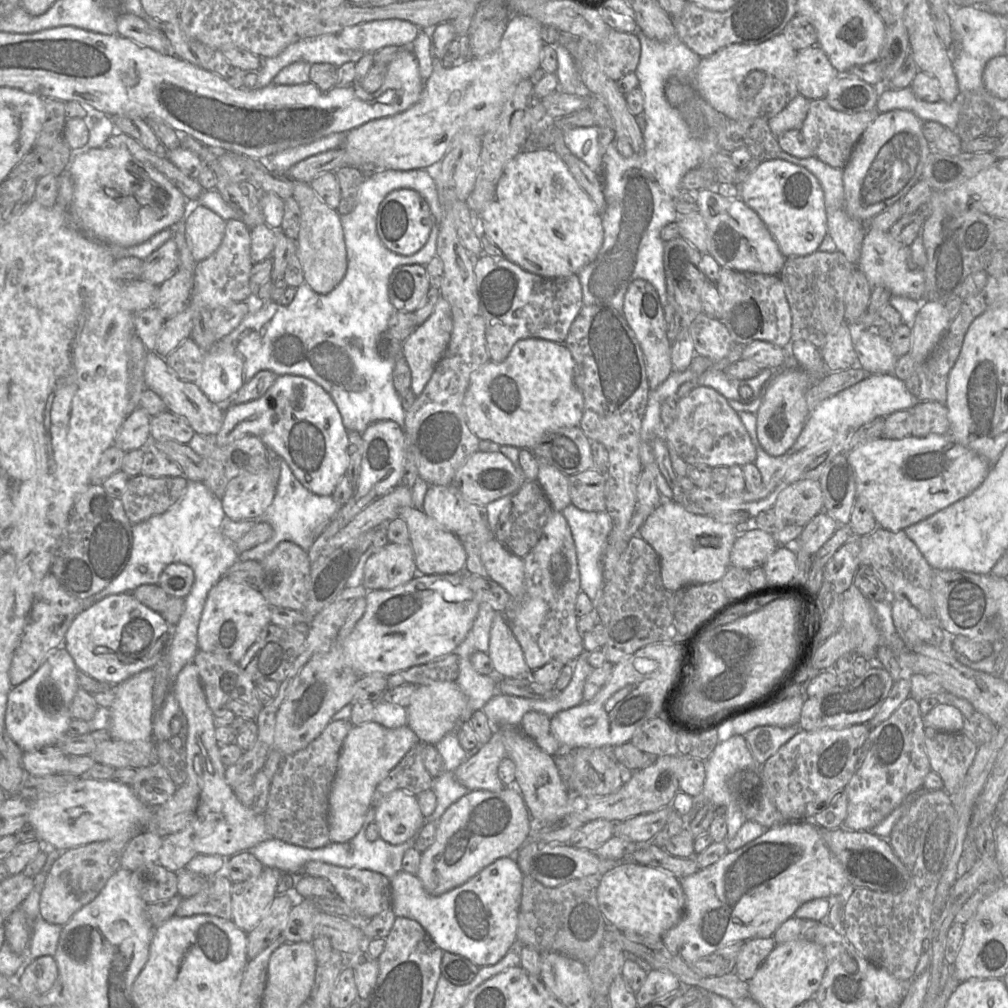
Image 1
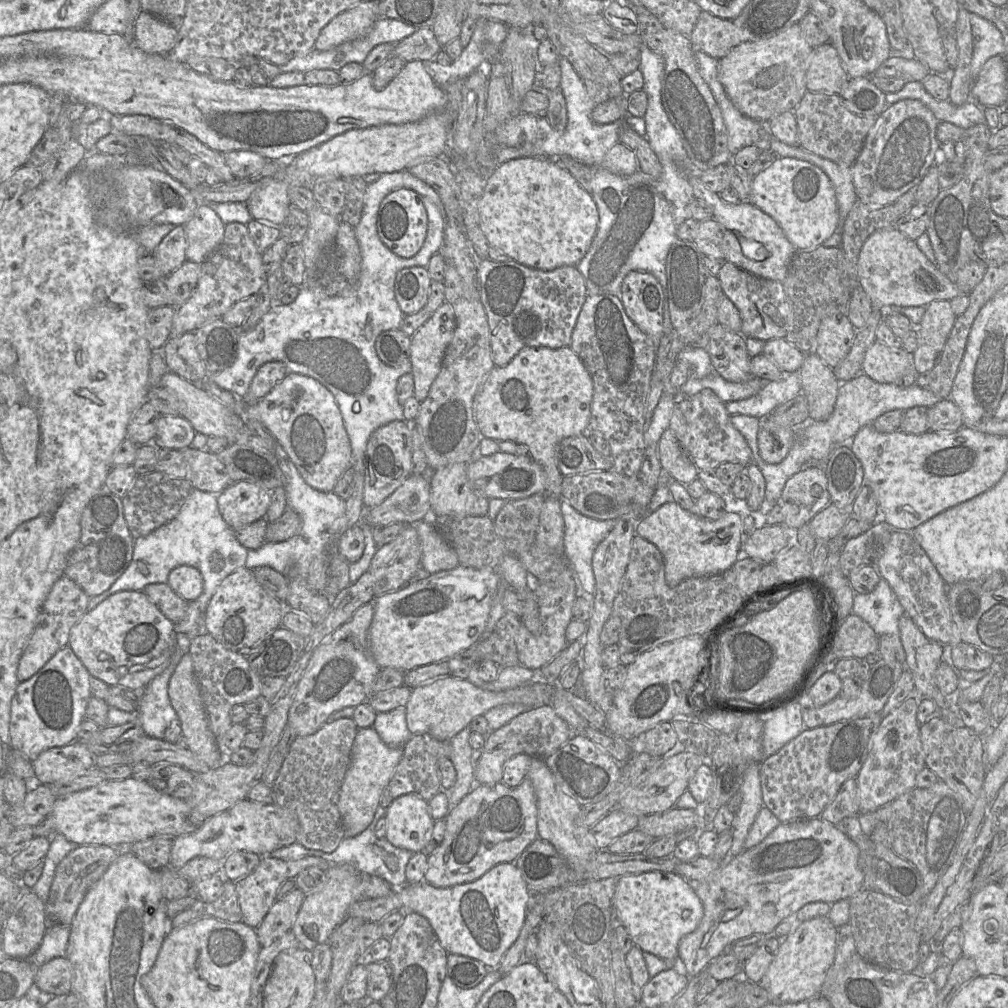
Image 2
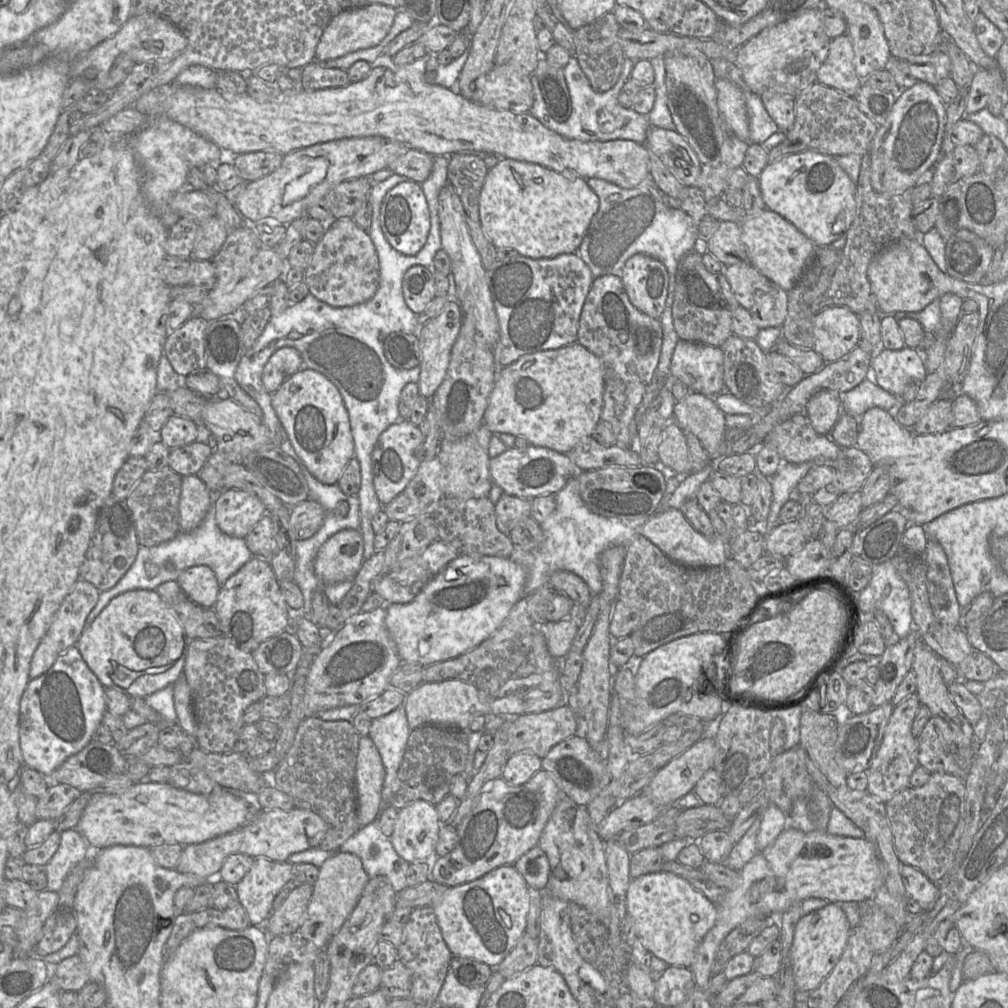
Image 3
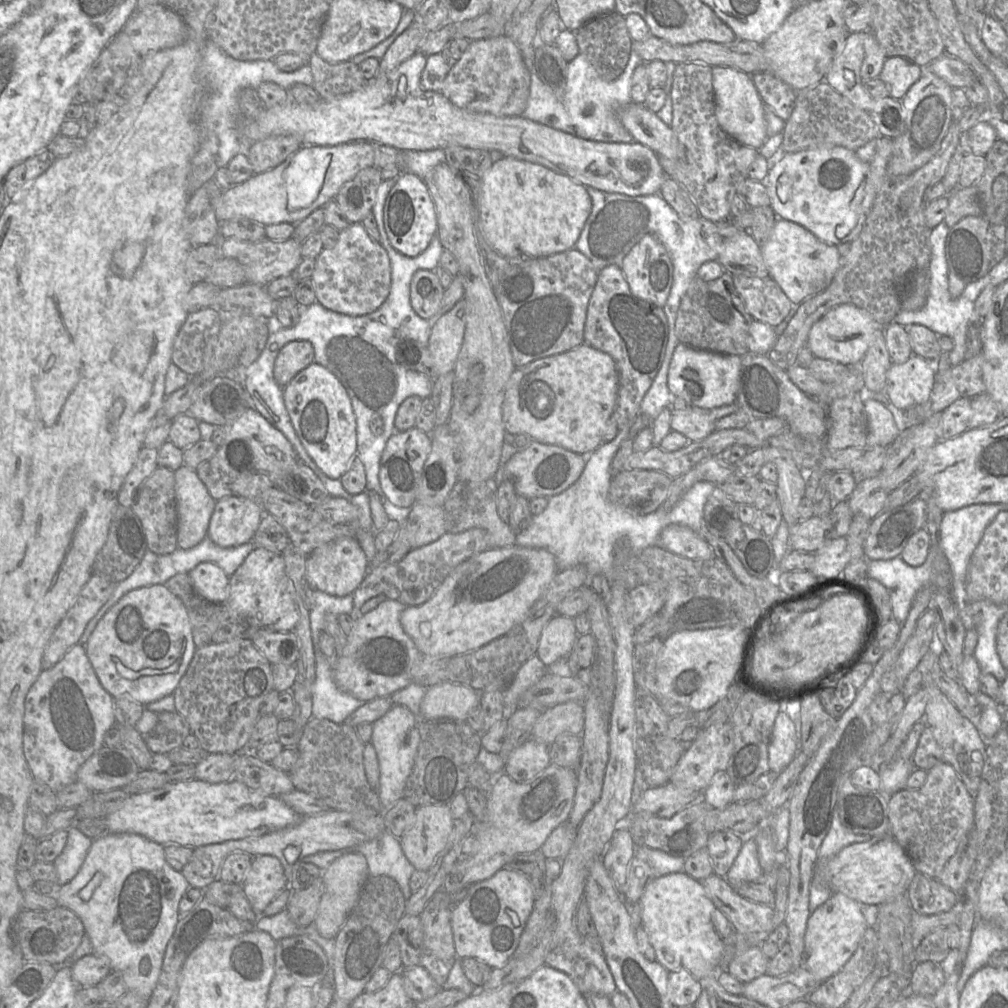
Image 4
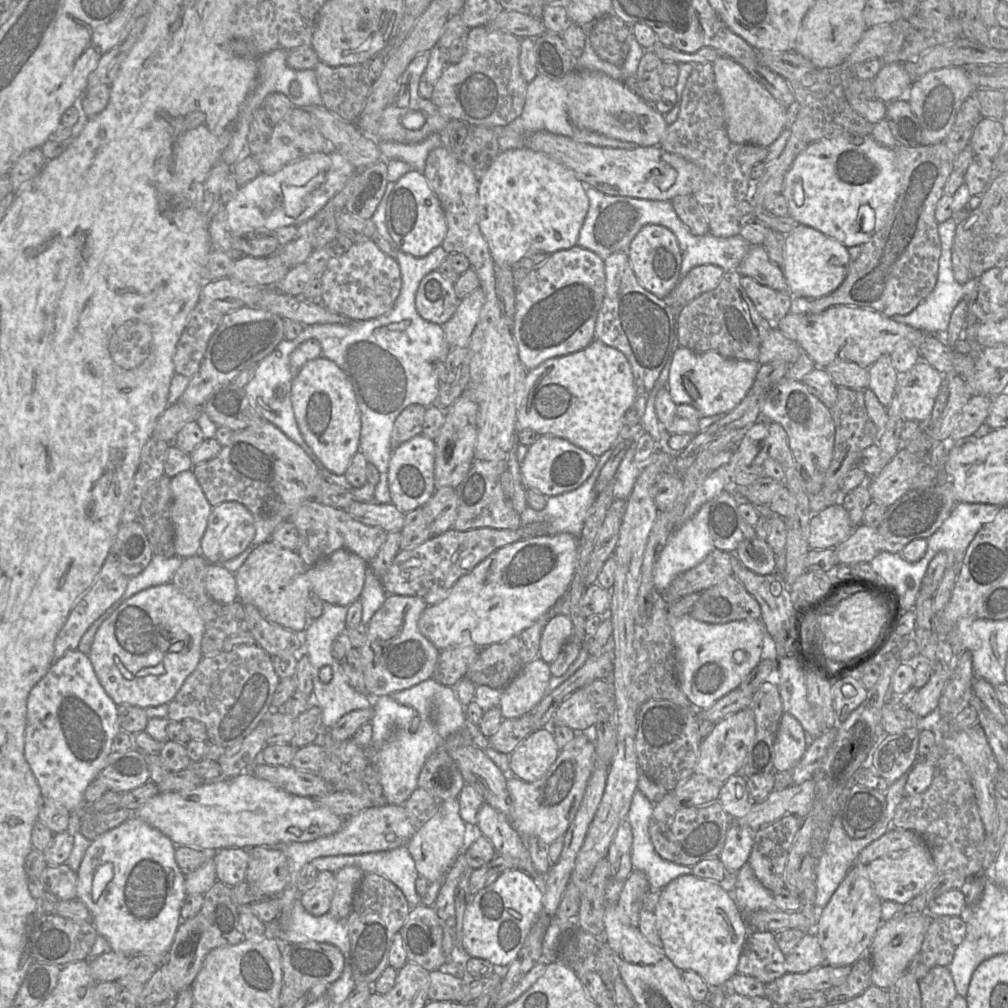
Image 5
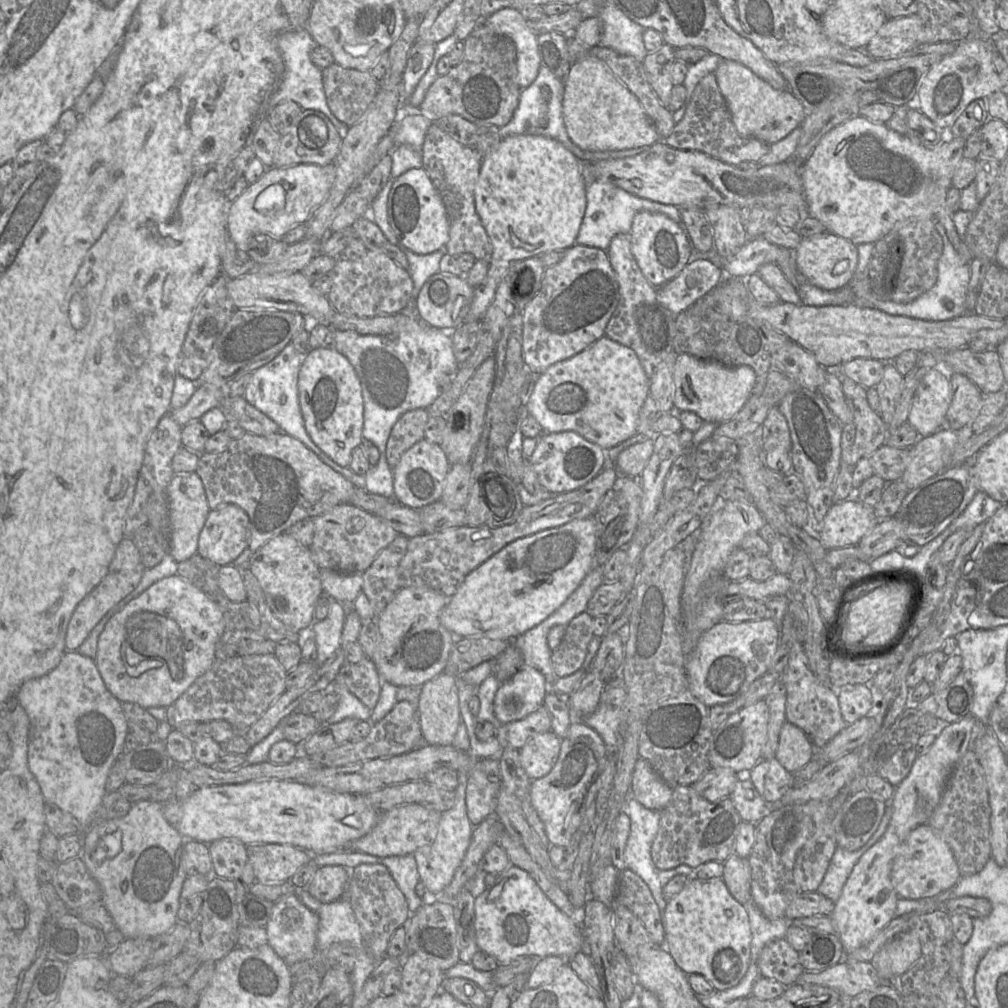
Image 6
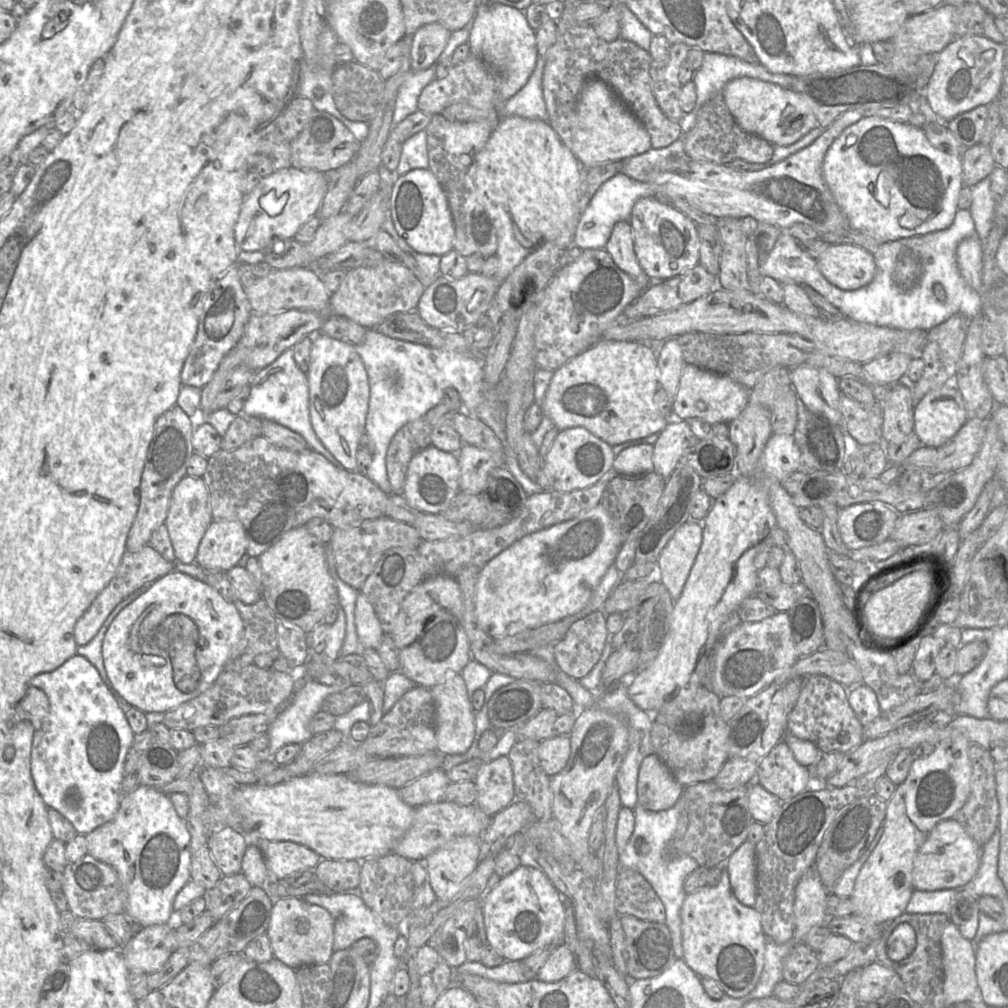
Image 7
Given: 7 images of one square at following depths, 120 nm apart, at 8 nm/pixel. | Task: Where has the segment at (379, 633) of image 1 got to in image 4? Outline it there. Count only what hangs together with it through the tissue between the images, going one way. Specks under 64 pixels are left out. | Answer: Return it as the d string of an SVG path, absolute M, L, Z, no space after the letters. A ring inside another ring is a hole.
M513 546L503 548L487 549L478 553L456 566L446 577L443 583L438 587L433 596L420 606L408 606L400 614L400 623L404 632L412 639L418 650L423 656L446 657L451 658L457 655L465 654L469 651L478 649L494 639L499 638L508 632L516 623L518 623L529 611L534 602L539 598L545 588L549 585L553 577L558 572L555 558L548 550L544 548Z

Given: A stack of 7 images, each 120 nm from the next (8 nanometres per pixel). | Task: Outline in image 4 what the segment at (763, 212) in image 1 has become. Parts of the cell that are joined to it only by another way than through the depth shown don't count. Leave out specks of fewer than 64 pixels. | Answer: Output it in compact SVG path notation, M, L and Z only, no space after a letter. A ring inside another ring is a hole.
M840 146L784 154L760 183L766 187L770 207L779 219L801 225L817 239L832 246L851 243L858 237L875 198L869 163L860 161L855 151Z

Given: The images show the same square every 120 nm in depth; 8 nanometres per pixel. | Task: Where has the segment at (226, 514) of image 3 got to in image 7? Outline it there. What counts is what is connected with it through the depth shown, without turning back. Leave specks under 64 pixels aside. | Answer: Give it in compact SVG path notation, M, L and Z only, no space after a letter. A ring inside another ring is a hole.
M213 521L205 532L196 556L201 568L228 572L247 553L248 539L239 521Z

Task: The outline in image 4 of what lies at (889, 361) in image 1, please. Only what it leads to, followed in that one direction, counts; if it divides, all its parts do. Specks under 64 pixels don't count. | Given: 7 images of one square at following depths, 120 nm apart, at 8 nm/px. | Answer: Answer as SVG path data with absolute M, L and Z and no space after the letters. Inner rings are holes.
M913 354L906 362L891 365L884 393L896 408L907 410L929 399L934 376L930 362Z

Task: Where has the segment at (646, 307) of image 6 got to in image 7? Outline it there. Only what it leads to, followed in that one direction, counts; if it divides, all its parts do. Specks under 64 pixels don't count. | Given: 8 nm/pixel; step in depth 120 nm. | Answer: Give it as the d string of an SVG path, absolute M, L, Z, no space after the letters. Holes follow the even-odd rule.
M629 221L617 222L606 243L605 250L611 256L616 266L628 274L641 289L646 289L651 279L641 268L633 247L632 228Z

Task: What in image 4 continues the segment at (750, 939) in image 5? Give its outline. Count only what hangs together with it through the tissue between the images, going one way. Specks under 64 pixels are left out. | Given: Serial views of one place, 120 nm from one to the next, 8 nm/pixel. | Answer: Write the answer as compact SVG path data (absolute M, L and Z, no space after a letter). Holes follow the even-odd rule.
M754 946L735 957L726 971L737 980L748 983L766 975L769 960L759 946Z

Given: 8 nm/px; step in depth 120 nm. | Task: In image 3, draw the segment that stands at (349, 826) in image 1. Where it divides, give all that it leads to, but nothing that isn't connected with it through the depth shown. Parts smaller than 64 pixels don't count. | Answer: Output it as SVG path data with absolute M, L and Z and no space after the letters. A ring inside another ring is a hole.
M369 735L360 736L356 763L356 800L362 827L378 816L384 778L385 769L375 743Z

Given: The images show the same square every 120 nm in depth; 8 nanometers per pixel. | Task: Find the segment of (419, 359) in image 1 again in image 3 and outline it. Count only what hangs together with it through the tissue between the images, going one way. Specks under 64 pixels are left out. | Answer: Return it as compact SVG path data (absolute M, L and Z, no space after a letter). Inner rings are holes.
M450 299L440 314L421 325L417 332L421 350L420 376L417 384L420 395L427 399L433 396L444 380L450 362L451 350L461 329L462 319L463 312L460 304L456 300Z

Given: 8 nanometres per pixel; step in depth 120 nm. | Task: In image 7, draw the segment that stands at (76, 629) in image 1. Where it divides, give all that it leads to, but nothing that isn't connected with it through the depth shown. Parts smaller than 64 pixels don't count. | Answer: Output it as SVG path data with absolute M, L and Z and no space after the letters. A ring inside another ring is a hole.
M173 570L157 579L147 591L125 607L109 626L103 640L102 654L106 673L116 691L133 707L144 713L166 713L181 704L196 698L209 689L224 671L226 661L233 648L240 641L244 630L243 620L234 604L226 601L213 587L190 575Z

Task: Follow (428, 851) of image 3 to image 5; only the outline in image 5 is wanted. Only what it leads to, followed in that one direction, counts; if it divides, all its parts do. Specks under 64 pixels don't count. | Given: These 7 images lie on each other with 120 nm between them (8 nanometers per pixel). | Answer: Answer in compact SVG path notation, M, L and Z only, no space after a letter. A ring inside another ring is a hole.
M458 798L443 801L436 813L418 828L407 843L418 873L430 883L443 880L464 843L466 823L460 816Z

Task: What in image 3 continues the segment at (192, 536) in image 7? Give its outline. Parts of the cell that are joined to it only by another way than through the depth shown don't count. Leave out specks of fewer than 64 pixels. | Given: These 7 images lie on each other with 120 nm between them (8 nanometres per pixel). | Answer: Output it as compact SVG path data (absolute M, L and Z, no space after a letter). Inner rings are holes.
M198 475L182 476L180 531L190 532L201 524L213 504L214 496Z

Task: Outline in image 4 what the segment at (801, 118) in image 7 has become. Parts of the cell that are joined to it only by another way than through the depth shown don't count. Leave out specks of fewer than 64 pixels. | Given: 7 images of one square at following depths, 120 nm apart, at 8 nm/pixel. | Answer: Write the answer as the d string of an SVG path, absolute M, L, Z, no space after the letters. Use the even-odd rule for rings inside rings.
M726 66L712 68L715 98L715 116L721 129L738 143L760 149L767 140L764 103L752 81L751 75Z

